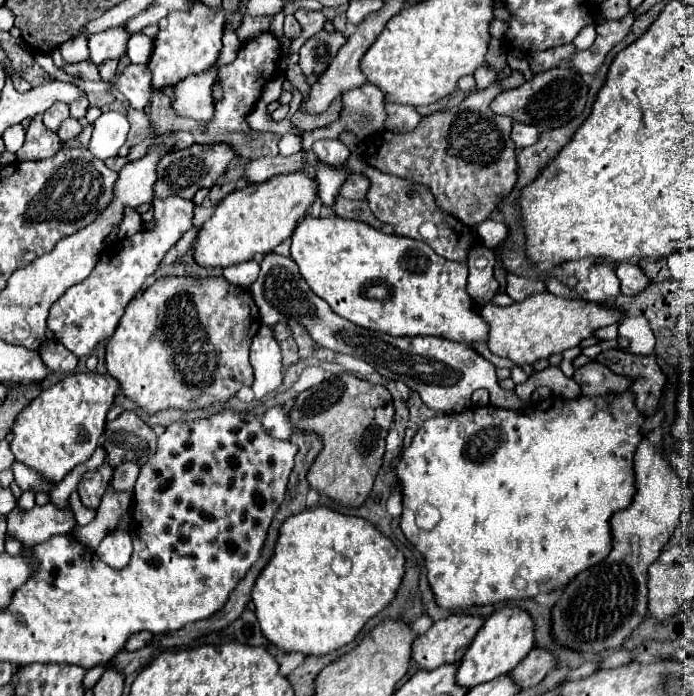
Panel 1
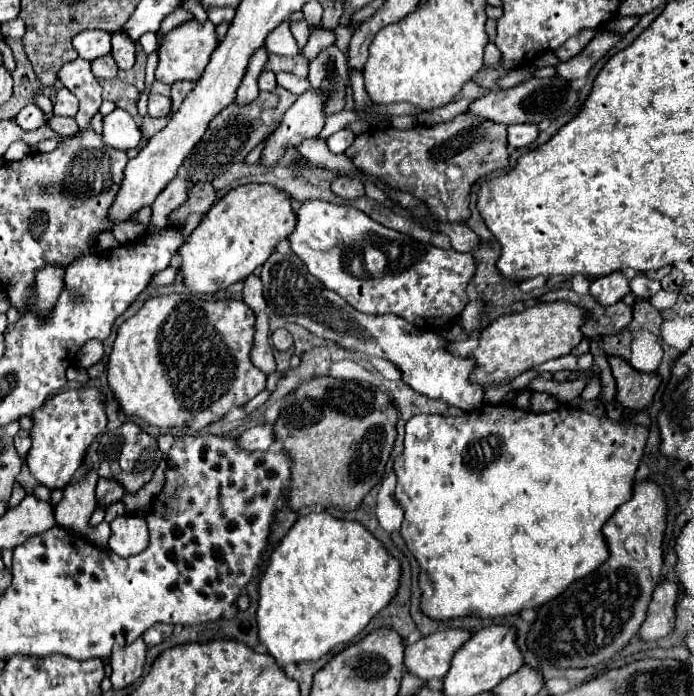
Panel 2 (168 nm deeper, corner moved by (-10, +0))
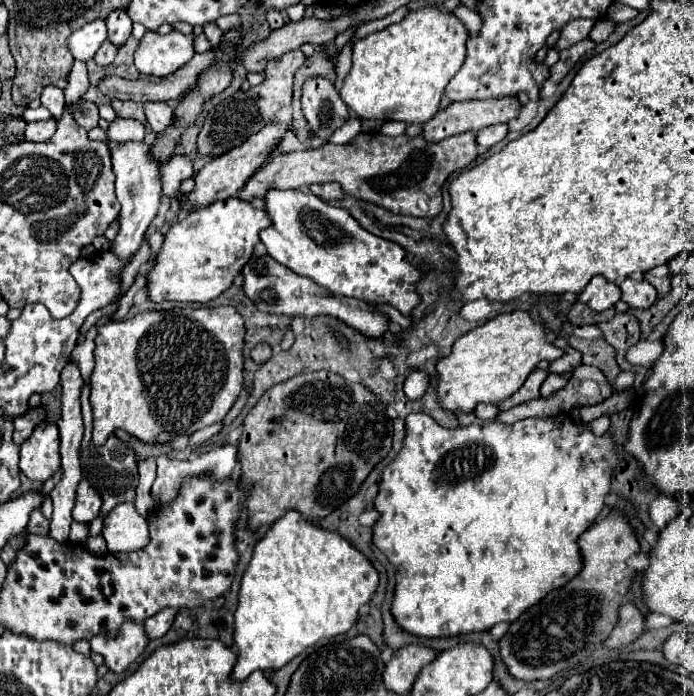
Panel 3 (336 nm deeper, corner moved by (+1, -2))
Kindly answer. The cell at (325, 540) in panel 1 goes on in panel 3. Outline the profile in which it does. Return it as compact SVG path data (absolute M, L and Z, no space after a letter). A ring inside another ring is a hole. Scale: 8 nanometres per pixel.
M289 511L277 519L267 535L255 545L253 559L241 579L239 607L235 611L235 645L239 647L239 661L231 673L233 679L247 679L253 671L277 671L293 661L307 647L321 639L347 633L357 621L359 607L369 603L379 585L379 573L371 561L343 535L325 531L309 523L299 511Z

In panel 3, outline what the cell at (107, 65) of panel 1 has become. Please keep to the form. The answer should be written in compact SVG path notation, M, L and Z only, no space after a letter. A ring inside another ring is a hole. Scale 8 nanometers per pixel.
M115 11L107 21L107 39L111 39L115 47L121 47L129 35L131 35L131 19L125 15L125 11Z

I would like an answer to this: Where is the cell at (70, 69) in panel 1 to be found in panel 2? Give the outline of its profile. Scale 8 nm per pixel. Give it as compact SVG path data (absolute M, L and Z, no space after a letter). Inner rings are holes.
M104 55L104 57L98 57L96 61L92 61L92 73L98 79L114 79L118 75L118 65L112 55Z

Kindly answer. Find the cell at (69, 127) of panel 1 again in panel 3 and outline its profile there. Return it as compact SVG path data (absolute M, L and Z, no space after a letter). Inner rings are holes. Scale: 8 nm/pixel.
M55 119L35 121L35 123L27 125L25 137L27 137L27 141L49 141L53 137L55 129L57 129L57 121Z

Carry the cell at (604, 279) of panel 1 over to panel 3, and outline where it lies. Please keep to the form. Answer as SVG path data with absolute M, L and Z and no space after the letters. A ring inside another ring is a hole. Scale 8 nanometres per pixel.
M595 275L591 283L577 295L581 303L591 307L593 311L605 311L621 299L621 291L615 283L607 281L603 275Z

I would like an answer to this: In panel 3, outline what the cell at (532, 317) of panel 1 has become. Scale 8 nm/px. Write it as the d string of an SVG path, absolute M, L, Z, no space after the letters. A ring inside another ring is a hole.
M511 311L511 313L501 313L495 319L487 321L485 325L479 325L477 329L461 335L455 343L453 343L453 351L451 355L443 357L437 361L437 373L441 375L439 381L439 401L445 409L451 411L473 411L477 403L499 403L503 399L507 399L509 395L513 395L529 377L529 373L537 367L539 361L547 359L553 361L557 357L563 355L563 349L555 347L549 339L547 339L547 331L543 327L541 321L533 319L531 313L527 311Z

